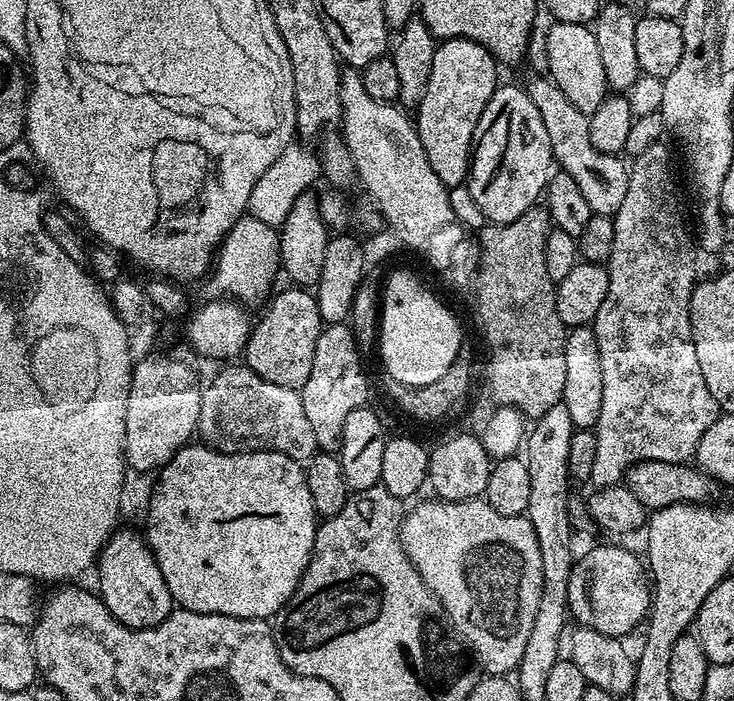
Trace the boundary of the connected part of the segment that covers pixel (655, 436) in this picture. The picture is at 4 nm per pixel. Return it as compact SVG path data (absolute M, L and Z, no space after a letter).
M661 142L650 146L641 156L631 161L629 171L629 186L622 206L618 207L614 222L614 250L610 250L610 258L606 261L610 290L606 290L606 299L602 301L602 310L598 310L594 321L594 331L598 342L598 354L602 358L602 414L598 414L598 422L594 429L598 442L598 454L594 454L594 470L591 483L597 489L611 488L619 485L628 474L629 468L648 460L683 464L691 461L696 454L698 442L710 426L714 426L718 409L714 394L710 394L706 386L706 378L702 378L702 370L698 366L698 353L694 350L694 338L690 326L690 298L692 290L697 283L696 252L694 236L688 233L688 224L684 221L684 208L680 205L680 192L676 189L676 176L672 173L672 156L668 153L667 143Z

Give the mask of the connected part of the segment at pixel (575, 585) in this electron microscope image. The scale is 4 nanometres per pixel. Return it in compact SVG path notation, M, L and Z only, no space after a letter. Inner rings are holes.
M600 544L597 548L592 548L584 557L577 559L572 566L572 573L570 574L570 590L568 591L568 611L570 613L571 619L575 621L577 625L583 626L585 628L593 628L598 630L602 634L607 636L614 636L617 638L627 637L627 632L632 632L636 627L643 625L645 623L646 617L652 606L652 593L653 589L650 587L650 576L646 571L645 565L631 552L628 548L619 548L616 544Z

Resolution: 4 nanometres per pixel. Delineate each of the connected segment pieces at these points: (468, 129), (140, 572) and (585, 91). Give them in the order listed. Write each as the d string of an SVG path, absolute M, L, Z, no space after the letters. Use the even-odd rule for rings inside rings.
M442 40L436 45L430 82L426 82L426 94L415 109L414 123L430 167L446 185L455 186L467 181L476 127L482 118L482 110L486 110L498 87L496 68L496 57L478 42Z
M123 528L113 532L100 551L98 595L115 620L128 628L158 626L158 622L162 622L174 611L174 601L166 586L166 578L162 578L162 570L158 570L158 562L147 539L141 533L139 536L138 533Z
M556 22L551 26L553 28L546 32L546 50L549 56L547 75L561 88L574 107L591 114L598 110L598 106L602 106L610 92L606 82L606 69L602 67L602 57L598 51L596 33L587 24Z

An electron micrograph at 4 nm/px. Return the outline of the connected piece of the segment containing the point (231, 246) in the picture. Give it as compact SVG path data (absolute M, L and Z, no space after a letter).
M245 214L224 235L210 269L210 281L212 280L212 288L216 291L213 293L253 306L273 291L272 283L276 280L276 272L280 271L280 238L277 229Z

